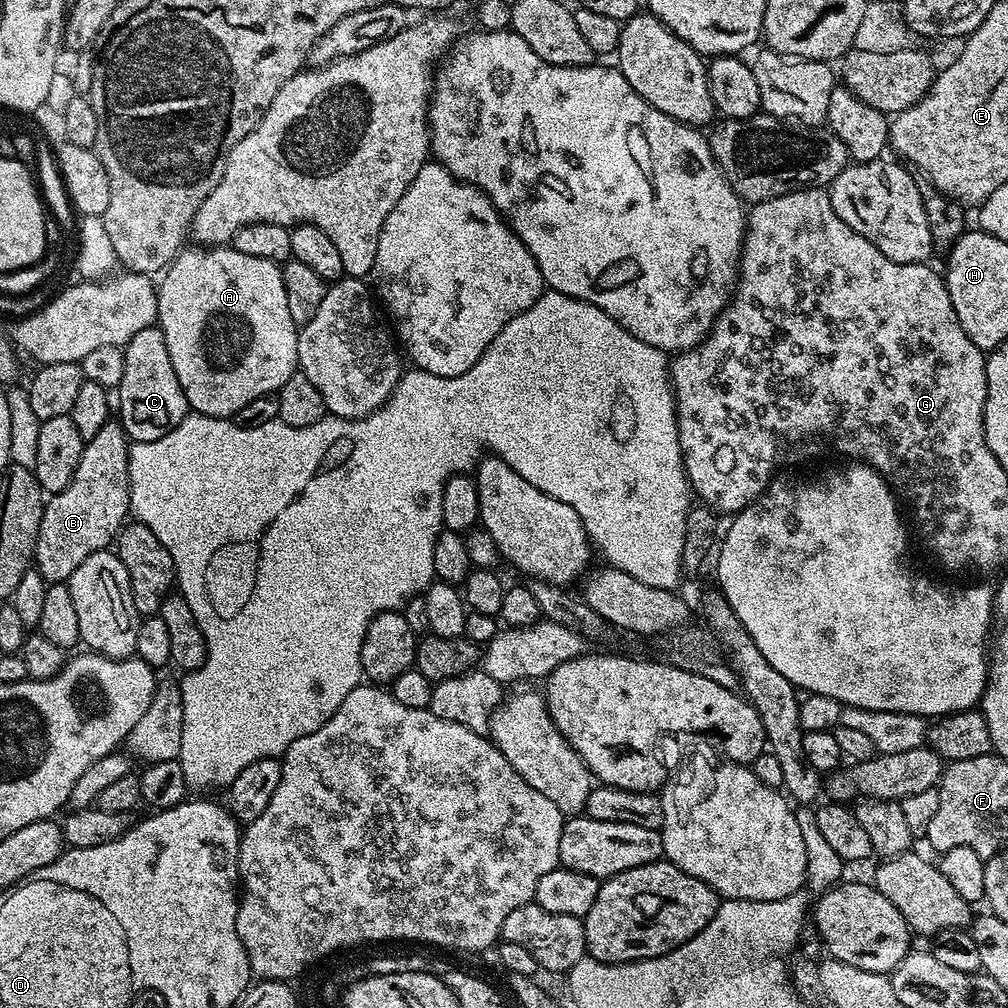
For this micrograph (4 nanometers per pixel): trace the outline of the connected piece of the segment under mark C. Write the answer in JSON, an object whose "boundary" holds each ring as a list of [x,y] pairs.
{"boundary":[[[159,326],[143,328],[123,345],[124,365],[122,366],[122,382],[118,389],[120,395],[120,413],[118,419],[124,428],[125,437],[132,442],[154,442],[162,438],[178,422],[189,415],[186,394],[182,394],[182,386],[178,382],[178,374],[174,374],[174,366],[170,362],[170,354],[166,350],[164,335]]]}

